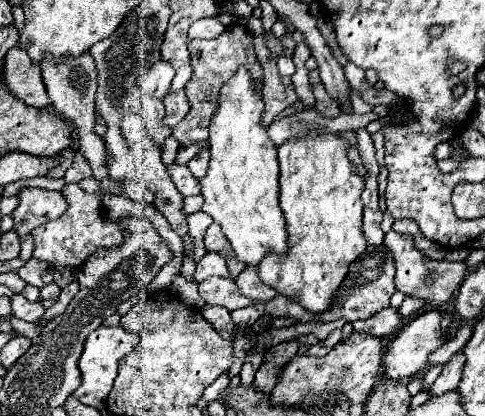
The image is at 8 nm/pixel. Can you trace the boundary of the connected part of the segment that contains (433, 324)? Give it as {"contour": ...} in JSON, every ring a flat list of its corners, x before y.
{"contour":[[426,311,426,313,418,315,416,319,412,319,396,335,396,339,388,343,386,353,384,353,384,373,388,377,398,379,398,377,412,377,412,375,420,373,422,369,426,369,430,353,434,353,436,349,440,349,448,341,448,333,444,333,440,329,440,321,442,321,442,315,438,311]]}

